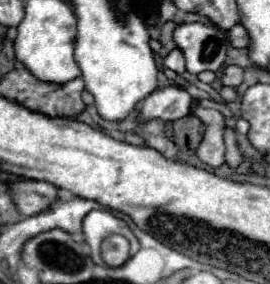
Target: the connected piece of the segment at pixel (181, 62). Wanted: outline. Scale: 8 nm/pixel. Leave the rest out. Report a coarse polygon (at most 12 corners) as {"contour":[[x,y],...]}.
{"contour":[[179,48],[163,60],[165,68],[177,74],[185,72],[185,56]]}

